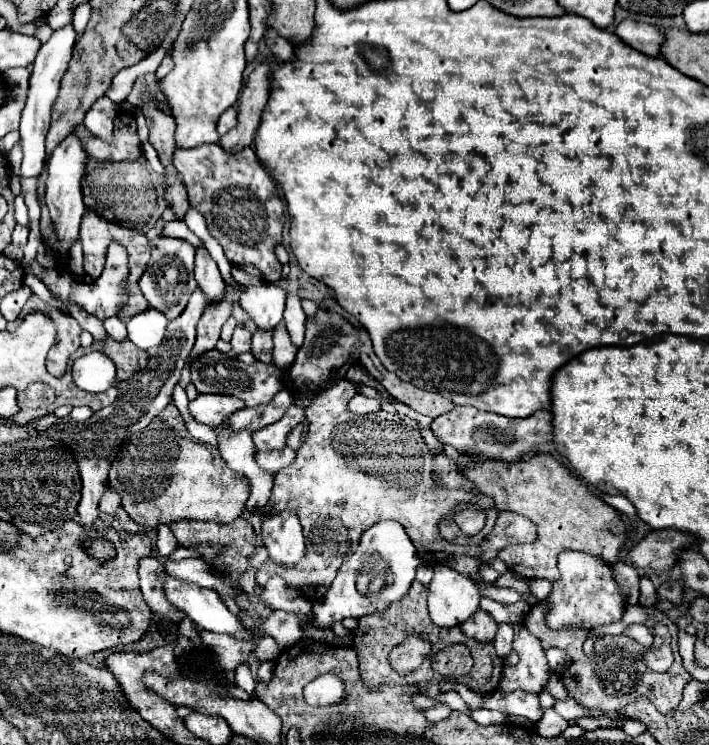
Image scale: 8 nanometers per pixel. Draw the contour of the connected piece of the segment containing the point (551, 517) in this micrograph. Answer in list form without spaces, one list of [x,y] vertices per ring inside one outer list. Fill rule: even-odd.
[[[529,454],[527,456],[527,460],[523,458],[523,460],[519,460],[519,462],[513,462],[513,464],[507,464],[507,462],[498,461],[498,460],[477,460],[477,458],[471,458],[471,456],[467,456],[469,460],[471,460],[471,466],[465,466],[465,468],[461,468],[461,472],[465,472],[465,478],[469,478],[473,484],[475,484],[475,488],[479,488],[479,490],[483,490],[483,494],[487,494],[487,496],[491,496],[493,500],[495,500],[495,508],[497,510],[511,510],[511,512],[519,512],[519,514],[523,514],[523,516],[527,516],[535,526],[537,526],[537,540],[535,542],[531,542],[531,544],[513,544],[513,546],[507,546],[507,548],[503,548],[503,550],[499,550],[497,552],[497,556],[507,564],[507,568],[511,570],[511,572],[515,572],[517,576],[527,576],[527,578],[545,578],[545,580],[557,580],[559,578],[559,570],[557,570],[557,554],[561,552],[561,550],[583,550],[583,552],[587,552],[587,554],[593,554],[593,556],[599,556],[599,558],[603,558],[607,564],[615,564],[617,562],[617,558],[619,558],[619,550],[621,550],[621,546],[623,546],[623,542],[625,542],[625,530],[627,530],[627,526],[621,522],[621,518],[617,516],[617,512],[609,506],[609,504],[605,504],[599,496],[595,496],[595,494],[589,494],[589,490],[587,490],[587,486],[579,480],[579,478],[575,478],[561,462],[557,462],[553,456],[549,456],[549,454]]]

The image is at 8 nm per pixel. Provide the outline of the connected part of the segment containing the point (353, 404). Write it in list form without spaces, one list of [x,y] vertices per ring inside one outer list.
[[[357,394],[355,398],[351,398],[349,402],[349,410],[353,414],[367,414],[367,412],[375,412],[381,408],[381,402],[379,400],[373,400],[373,398],[365,398],[363,394]]]

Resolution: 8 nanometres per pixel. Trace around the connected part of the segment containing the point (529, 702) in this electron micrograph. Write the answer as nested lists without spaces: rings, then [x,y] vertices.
[[[511,692],[507,694],[507,698],[499,698],[499,694],[491,694],[485,702],[485,708],[491,710],[501,710],[505,714],[515,714],[515,716],[523,716],[529,718],[531,722],[541,720],[543,710],[539,708],[539,700],[537,694],[527,694],[527,692]]]

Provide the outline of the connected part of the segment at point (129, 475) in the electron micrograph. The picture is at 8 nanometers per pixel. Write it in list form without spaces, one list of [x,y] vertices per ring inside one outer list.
[[[169,404],[169,406],[155,418],[155,422],[151,422],[151,426],[147,426],[147,430],[141,430],[139,434],[133,434],[133,436],[121,446],[121,450],[119,450],[119,454],[117,454],[117,458],[113,460],[111,470],[109,470],[109,488],[115,490],[115,492],[121,496],[121,506],[125,508],[125,512],[127,512],[137,524],[141,524],[141,526],[151,526],[151,528],[155,528],[155,526],[159,526],[159,524],[173,524],[173,522],[179,522],[179,520],[199,520],[199,522],[219,522],[219,524],[227,524],[227,522],[235,520],[235,518],[245,510],[245,502],[247,502],[247,498],[249,498],[249,480],[247,480],[245,476],[229,470],[227,464],[225,464],[225,460],[219,456],[219,452],[217,452],[215,448],[211,450],[207,444],[201,444],[201,442],[197,442],[195,438],[191,438],[189,432],[187,432],[187,428],[185,428],[185,424],[183,424],[183,418],[181,418],[179,410],[177,410],[173,404]]]

